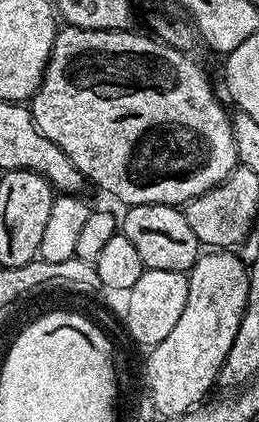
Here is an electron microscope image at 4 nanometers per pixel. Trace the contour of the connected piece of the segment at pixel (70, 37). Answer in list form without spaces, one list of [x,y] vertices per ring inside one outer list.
[[[63,26],[56,31],[55,41],[51,47],[51,57],[47,60],[47,69],[43,72],[43,80],[39,88],[29,101],[31,117],[49,142],[61,146],[73,162],[73,166],[88,181],[91,180],[103,192],[116,196],[123,206],[133,204],[174,204],[186,206],[193,198],[205,194],[213,186],[217,186],[239,164],[237,158],[237,146],[233,142],[233,130],[231,129],[231,116],[223,109],[221,101],[215,97],[211,89],[211,80],[203,73],[202,68],[190,60],[188,53],[182,48],[174,48],[171,44],[165,44],[154,35],[138,36],[132,30],[93,30],[92,28],[73,28]]]

